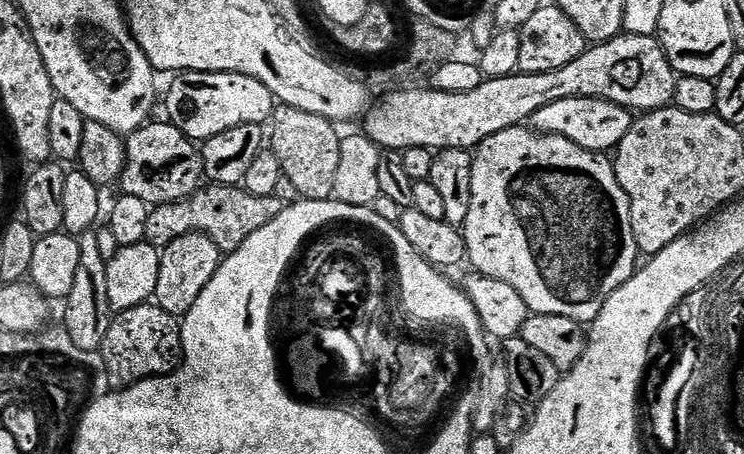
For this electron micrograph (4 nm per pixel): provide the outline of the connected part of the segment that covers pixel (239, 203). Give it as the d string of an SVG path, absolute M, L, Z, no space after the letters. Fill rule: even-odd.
M209 183L207 186L201 187L200 191L194 193L189 200L155 205L148 214L144 239L147 243L153 244L155 248L162 250L166 246L170 246L170 242L174 242L174 238L182 238L191 232L200 232L204 236L209 236L220 247L221 253L227 254L238 250L238 246L242 246L242 242L246 242L246 238L250 238L250 234L254 234L254 230L262 230L262 226L266 226L274 218L278 218L278 214L282 214L284 208L285 204L276 195L250 194L243 186Z

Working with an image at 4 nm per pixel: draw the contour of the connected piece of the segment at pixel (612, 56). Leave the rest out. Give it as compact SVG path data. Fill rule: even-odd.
M624 32L604 43L593 43L585 47L584 53L574 62L562 66L562 70L550 70L546 74L517 74L503 76L493 80L484 78L474 90L466 90L458 94L437 92L431 87L408 88L405 92L392 90L387 93L384 104L369 107L362 117L363 131L375 142L381 150L407 148L429 148L439 150L442 148L475 149L486 138L498 134L507 128L521 127L525 122L531 121L532 115L542 106L550 106L550 102L562 102L562 98L598 98L609 100L618 106L627 108L636 114L654 112L658 108L667 108L676 99L676 82L678 74L670 66L663 46L656 36L639 36Z

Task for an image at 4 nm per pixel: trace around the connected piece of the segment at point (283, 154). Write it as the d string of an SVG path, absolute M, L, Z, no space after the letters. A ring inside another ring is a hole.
M280 106L272 114L270 150L278 154L278 162L282 162L284 176L290 178L290 183L305 200L333 199L342 137L340 132L336 133L336 128L337 125L333 121L297 108Z

